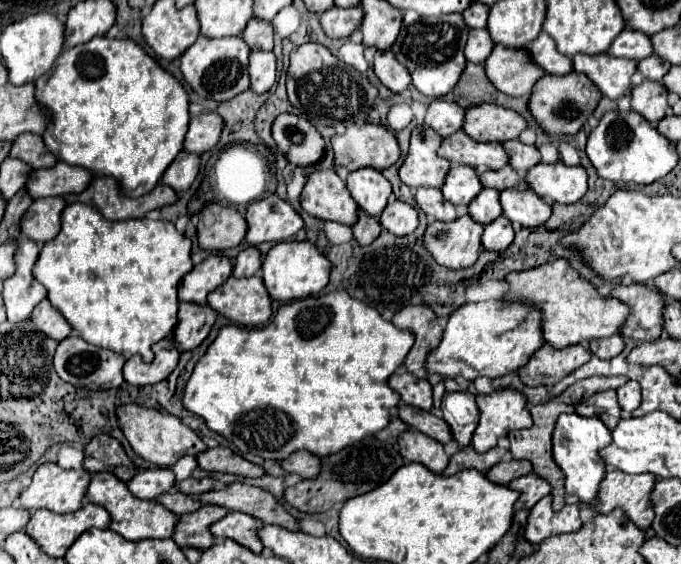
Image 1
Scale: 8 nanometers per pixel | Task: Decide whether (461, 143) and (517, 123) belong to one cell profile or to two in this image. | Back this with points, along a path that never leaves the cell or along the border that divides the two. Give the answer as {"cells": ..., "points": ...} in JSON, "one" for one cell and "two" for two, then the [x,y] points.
{"cells":"two","points":[[463,131],[466,134],[468,134],[470,138],[473,138],[475,141],[478,142],[502,143]]}

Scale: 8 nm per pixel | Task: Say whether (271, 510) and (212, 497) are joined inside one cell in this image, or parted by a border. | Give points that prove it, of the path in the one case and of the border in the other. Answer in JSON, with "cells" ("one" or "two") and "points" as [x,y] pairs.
{"cells":"one","points":[[242,504]]}

